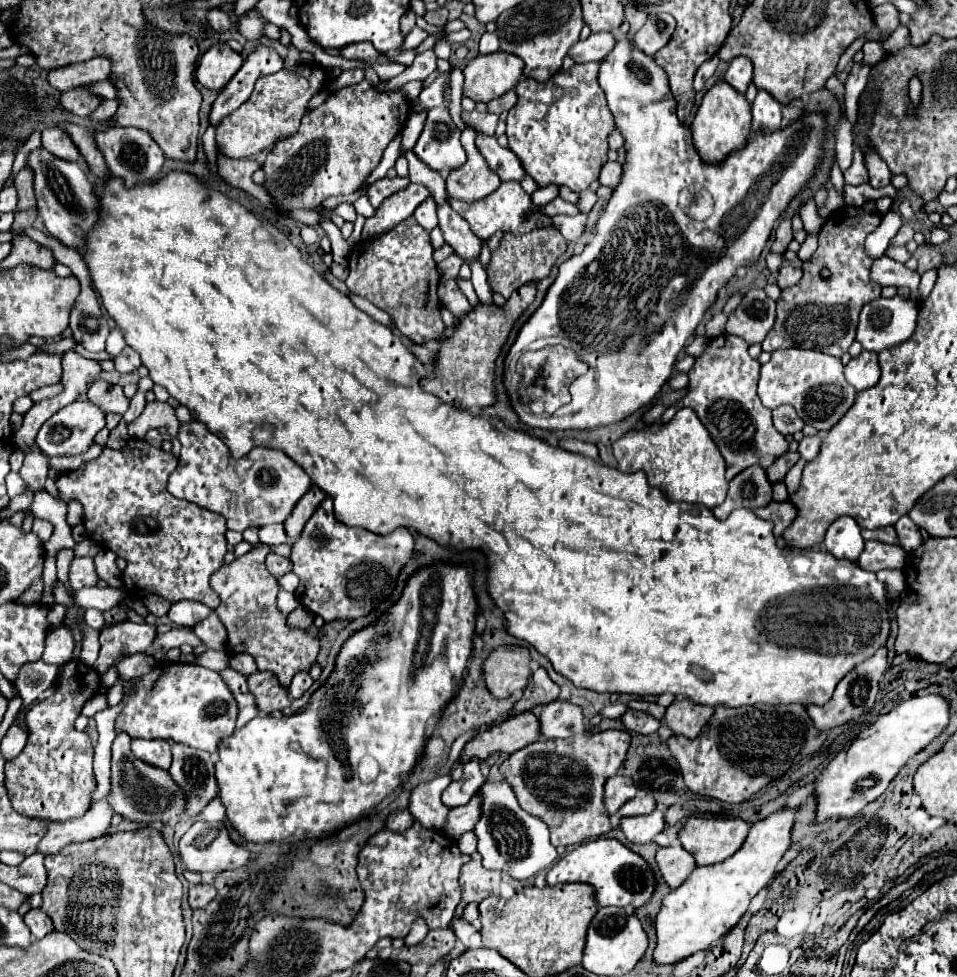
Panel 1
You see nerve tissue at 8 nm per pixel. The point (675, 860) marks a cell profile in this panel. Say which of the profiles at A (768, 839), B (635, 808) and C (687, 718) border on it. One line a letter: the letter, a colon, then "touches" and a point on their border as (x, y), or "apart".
A: touches (686, 880)
B: apart
C: apart

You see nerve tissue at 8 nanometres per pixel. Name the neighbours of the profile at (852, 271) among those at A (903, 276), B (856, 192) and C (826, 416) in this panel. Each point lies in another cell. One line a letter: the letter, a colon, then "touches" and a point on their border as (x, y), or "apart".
A: touches (870, 278)
B: touches (852, 206)
C: touches (807, 348)

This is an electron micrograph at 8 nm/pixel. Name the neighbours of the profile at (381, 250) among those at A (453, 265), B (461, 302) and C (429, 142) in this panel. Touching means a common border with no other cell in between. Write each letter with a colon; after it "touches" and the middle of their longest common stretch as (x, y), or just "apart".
A: touches (437, 270)
B: touches (437, 293)
C: apart

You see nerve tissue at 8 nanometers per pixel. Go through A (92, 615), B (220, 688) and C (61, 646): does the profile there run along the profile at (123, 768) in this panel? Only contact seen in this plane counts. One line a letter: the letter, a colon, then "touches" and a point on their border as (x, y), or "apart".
A: apart
B: touches (126, 733)
C: apart

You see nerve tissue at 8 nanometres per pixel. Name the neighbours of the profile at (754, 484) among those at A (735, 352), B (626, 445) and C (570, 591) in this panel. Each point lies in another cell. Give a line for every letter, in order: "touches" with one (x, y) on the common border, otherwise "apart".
A: touches (746, 468)
B: touches (725, 497)
C: touches (730, 513)

